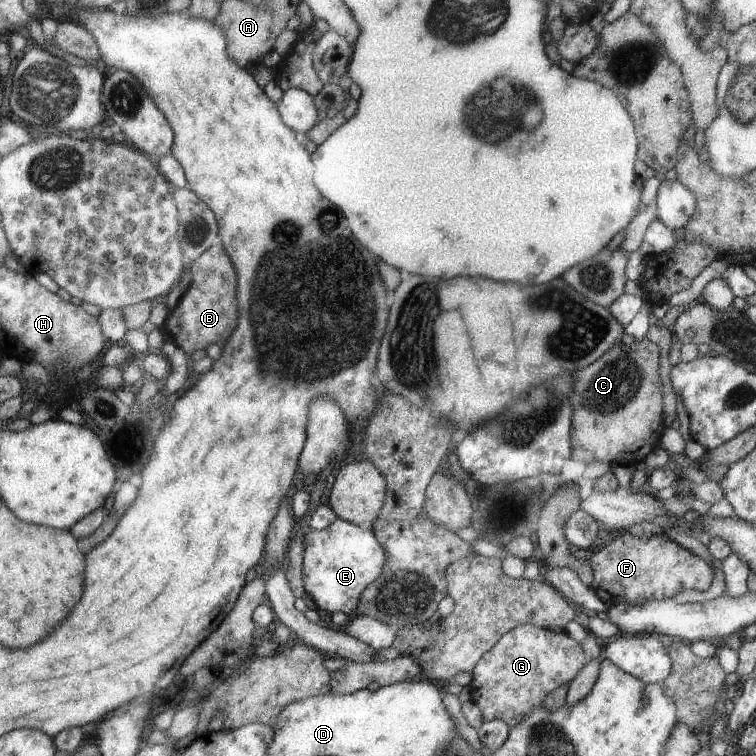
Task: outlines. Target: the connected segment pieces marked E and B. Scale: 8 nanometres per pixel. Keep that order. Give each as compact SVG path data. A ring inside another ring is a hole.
M335 519L329 526L321 530L309 529L304 534L301 576L304 592L311 596L317 609L333 612L343 612L351 617L357 614L358 598L371 581L378 578L382 572L383 563L386 560L386 551L375 538L372 523L354 525L353 523Z
M219 241L189 262L192 277L174 307L168 309L161 330L189 357L195 350L205 350L213 343L225 344L238 320L237 270Z

